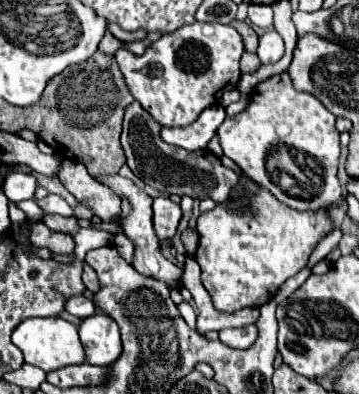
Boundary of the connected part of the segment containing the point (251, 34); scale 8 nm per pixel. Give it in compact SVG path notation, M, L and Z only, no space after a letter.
M231 21L231 25L239 31L239 35L243 37L243 45L245 45L245 49L249 51L249 53L255 53L255 45L259 43L259 37L257 37L257 33L245 23L245 21Z

